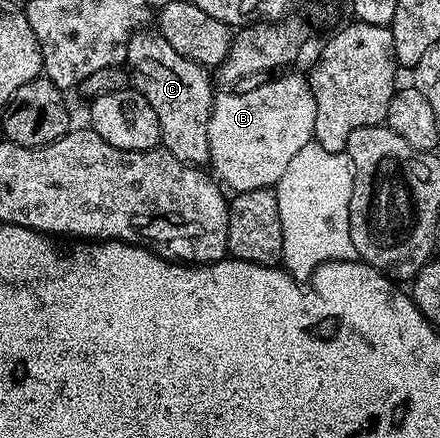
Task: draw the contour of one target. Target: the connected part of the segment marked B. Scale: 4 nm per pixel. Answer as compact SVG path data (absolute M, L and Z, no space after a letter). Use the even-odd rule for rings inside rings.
M285 73L246 93L218 92L209 116L208 164L213 165L212 172L237 193L276 186L291 159L313 141L316 114L310 78L297 73Z

